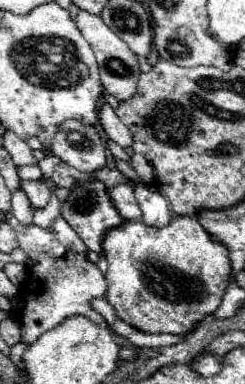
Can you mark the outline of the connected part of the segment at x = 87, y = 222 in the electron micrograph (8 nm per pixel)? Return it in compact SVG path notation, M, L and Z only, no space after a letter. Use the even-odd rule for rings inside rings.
M87 180L87 182L77 182L71 190L69 190L69 200L61 206L61 214L65 214L65 220L73 226L73 230L77 230L79 238L87 244L87 248L91 252L101 254L101 244L103 244L103 236L115 228L123 224L121 214L117 212L109 190L103 182L99 180Z

